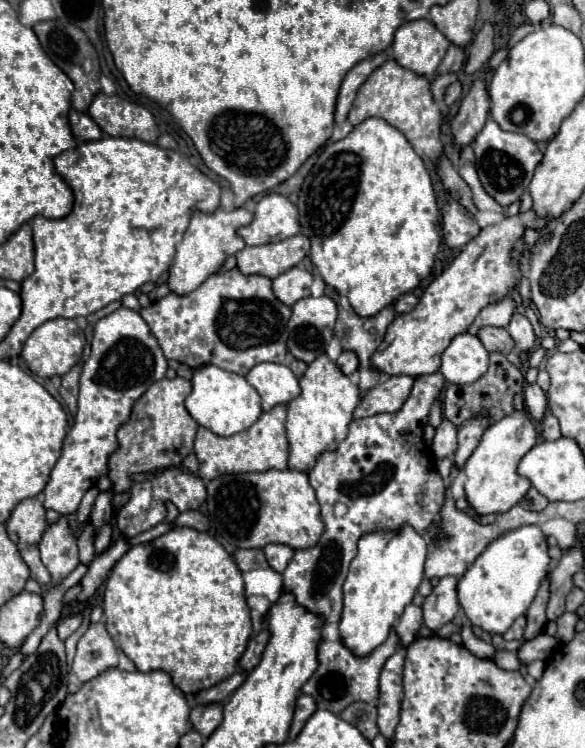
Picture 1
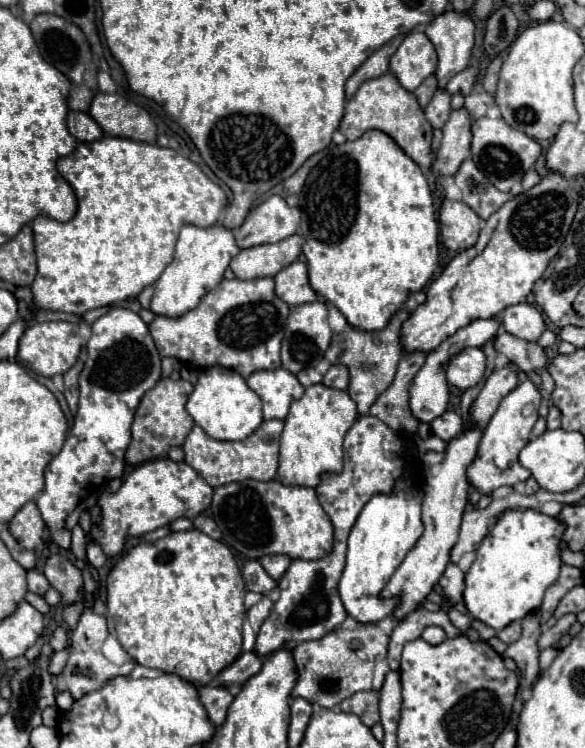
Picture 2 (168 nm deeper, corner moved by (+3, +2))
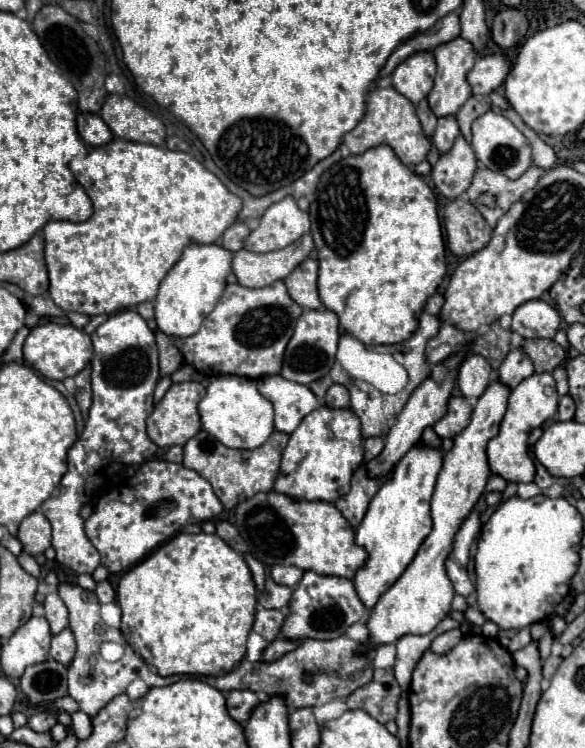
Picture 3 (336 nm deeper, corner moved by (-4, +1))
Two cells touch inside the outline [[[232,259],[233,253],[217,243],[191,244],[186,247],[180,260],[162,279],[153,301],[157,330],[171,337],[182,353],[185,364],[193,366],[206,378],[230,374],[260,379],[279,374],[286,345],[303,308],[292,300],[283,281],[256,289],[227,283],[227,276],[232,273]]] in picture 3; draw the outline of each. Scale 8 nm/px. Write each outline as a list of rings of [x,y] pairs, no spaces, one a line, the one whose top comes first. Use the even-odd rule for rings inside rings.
[[[217,243],[186,247],[180,260],[162,279],[153,301],[157,330],[171,338],[186,338],[196,334],[227,286],[227,276],[232,273],[232,259],[233,253]]]
[[[283,281],[273,282],[265,288],[245,288],[240,284],[227,283],[223,294],[218,299],[216,307],[208,317],[204,319],[202,327],[193,336],[186,338],[173,337],[174,345],[180,350],[185,364],[199,370],[206,378],[216,375],[230,374],[246,378],[260,379],[279,374],[283,366],[283,356],[296,327],[298,317],[301,316],[303,308],[288,294]]]

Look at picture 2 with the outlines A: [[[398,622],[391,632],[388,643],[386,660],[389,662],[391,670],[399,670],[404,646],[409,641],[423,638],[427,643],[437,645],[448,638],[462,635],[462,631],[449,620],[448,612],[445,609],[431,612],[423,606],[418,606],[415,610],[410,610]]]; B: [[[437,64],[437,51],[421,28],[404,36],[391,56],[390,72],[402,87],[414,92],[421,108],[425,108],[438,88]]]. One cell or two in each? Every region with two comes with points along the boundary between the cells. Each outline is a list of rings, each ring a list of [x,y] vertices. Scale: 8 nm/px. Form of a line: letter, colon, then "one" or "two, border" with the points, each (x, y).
A: two, border (421, 637), (422, 631), (431, 624), (438, 625), (448, 637)
B: two, border (435, 74), (430, 74), (414, 92)

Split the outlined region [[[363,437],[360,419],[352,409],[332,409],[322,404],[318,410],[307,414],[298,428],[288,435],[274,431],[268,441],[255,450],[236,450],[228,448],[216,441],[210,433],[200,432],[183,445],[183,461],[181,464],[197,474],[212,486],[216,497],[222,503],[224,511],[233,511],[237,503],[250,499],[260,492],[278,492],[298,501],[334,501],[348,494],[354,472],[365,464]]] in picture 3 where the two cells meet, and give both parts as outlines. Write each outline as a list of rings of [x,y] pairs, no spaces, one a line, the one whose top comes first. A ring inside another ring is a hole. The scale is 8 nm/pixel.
[[[322,404],[289,435],[272,490],[292,500],[334,503],[348,494],[354,472],[365,463],[360,419],[352,409],[332,409]]]
[[[274,431],[268,441],[255,450],[236,450],[228,448],[216,441],[210,433],[200,432],[183,445],[183,461],[181,464],[197,474],[212,486],[216,497],[222,503],[224,511],[233,511],[237,503],[250,499],[260,492],[270,492],[274,479],[280,468],[282,452],[288,445],[289,435]]]

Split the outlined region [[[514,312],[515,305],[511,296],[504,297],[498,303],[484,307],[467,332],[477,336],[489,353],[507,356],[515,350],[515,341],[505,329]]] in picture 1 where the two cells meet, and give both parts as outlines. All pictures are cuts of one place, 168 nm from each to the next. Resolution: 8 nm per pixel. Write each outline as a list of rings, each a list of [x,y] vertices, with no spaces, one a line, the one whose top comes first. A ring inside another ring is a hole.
[[[511,296],[504,297],[498,303],[484,307],[472,322],[472,326],[468,327],[467,332],[477,336],[483,327],[506,327],[514,312],[515,305]]]
[[[483,327],[477,337],[489,353],[502,353],[507,356],[512,350],[515,350],[515,341],[505,327]]]

